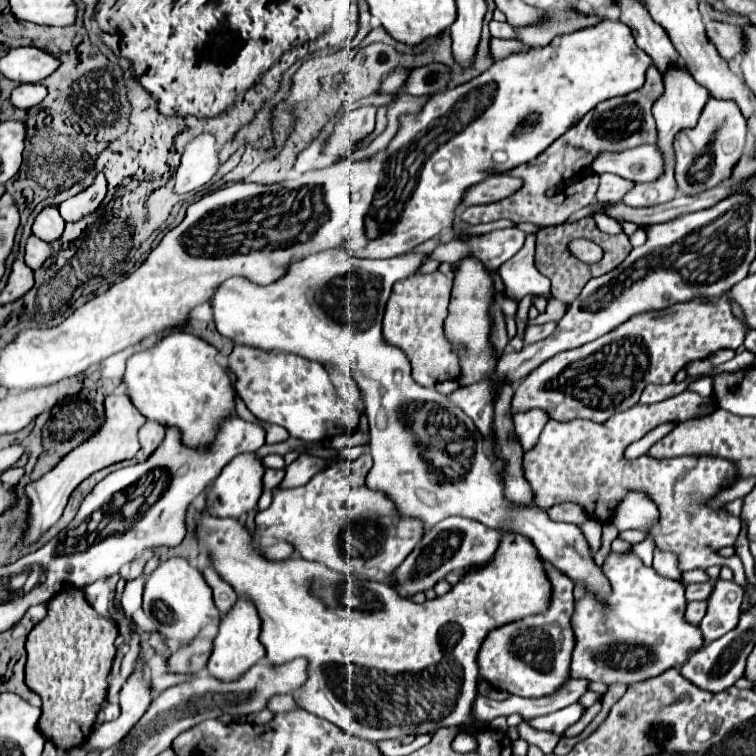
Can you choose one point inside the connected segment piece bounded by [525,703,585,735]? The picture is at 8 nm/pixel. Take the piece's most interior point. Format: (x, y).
(557, 722)

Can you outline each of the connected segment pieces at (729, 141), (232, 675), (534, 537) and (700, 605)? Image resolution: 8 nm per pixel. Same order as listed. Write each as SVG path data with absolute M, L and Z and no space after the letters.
M709 99L697 127L691 131L683 131L683 135L675 137L675 155L677 155L675 181L679 193L697 195L727 181L733 173L733 167L743 155L745 133L747 133L745 119L739 107L735 107L735 103Z
M237 599L235 607L225 615L219 633L215 637L213 653L207 663L209 673L223 683L239 679L249 667L253 667L265 655L265 647L259 643L259 631L261 631L261 619L255 611L255 605L245 599Z
M323 251L293 263L283 279L267 287L255 287L255 283L243 277L227 279L211 299L215 325L221 335L229 337L237 345L307 357L331 371L337 371L339 375L343 375L343 379L351 381L359 389L369 421L369 445L373 455L373 467L367 475L367 487L387 493L401 515L423 519L425 529L433 527L441 519L459 515L475 519L499 533L519 533L527 537L539 551L539 555L553 567L559 567L559 571L569 575L573 581L583 581L587 585L587 591L599 591L599 595L607 595L607 579L603 579L601 567L597 567L591 559L591 551L581 529L575 523L551 521L545 511L533 509L531 505L521 505L505 499L503 479L485 453L483 437L479 435L477 427L473 427L471 417L463 415L463 411L455 407L445 395L417 385L411 379L405 353L383 339L381 319L393 283L415 275L425 259L427 253L407 253L383 261L367 261L355 259L345 251Z
M691 601L691 603L687 603L685 615L687 615L689 623L697 625L705 617L705 613L707 613L707 601Z

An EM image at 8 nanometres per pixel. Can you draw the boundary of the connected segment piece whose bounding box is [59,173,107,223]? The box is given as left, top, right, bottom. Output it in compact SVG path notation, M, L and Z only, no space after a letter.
M99 173L95 177L95 183L87 191L83 191L83 193L67 199L65 203L61 203L59 213L69 223L81 221L83 217L87 217L87 215L91 215L91 213L95 213L99 209L105 195L107 195L107 179Z

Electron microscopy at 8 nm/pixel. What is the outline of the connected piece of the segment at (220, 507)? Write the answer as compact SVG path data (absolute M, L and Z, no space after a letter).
M257 453L239 455L227 467L223 467L221 475L215 479L215 483L209 489L207 501L209 501L209 513L215 517L237 517L241 519L247 511L255 509L261 493L263 493L263 473L265 467L261 463L261 457Z

